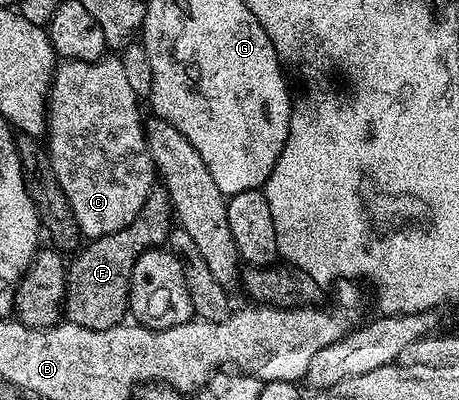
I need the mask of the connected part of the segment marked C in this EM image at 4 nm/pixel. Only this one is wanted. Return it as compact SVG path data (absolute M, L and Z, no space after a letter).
M119 57L95 62L67 59L53 71L47 94L47 154L81 235L87 239L127 227L154 189L156 171L139 105Z

